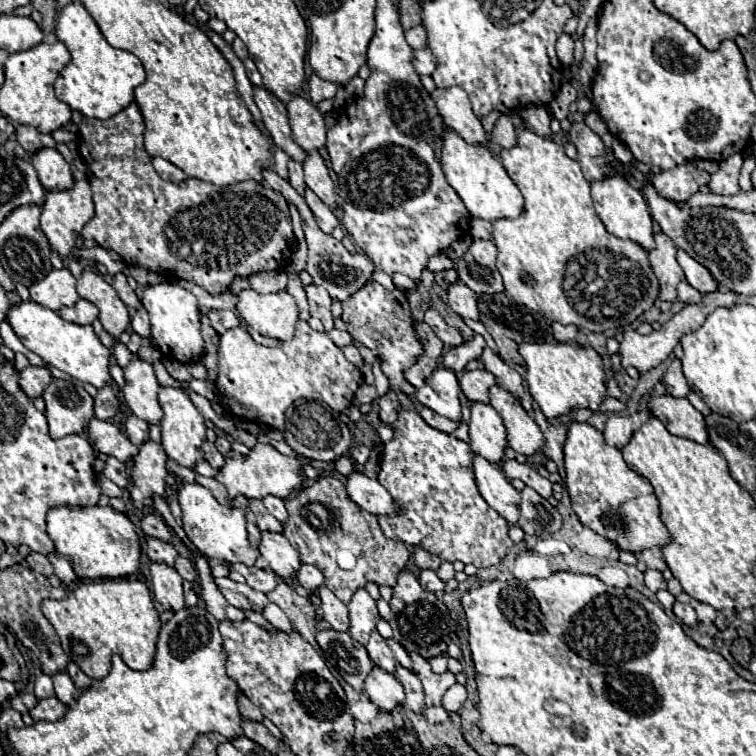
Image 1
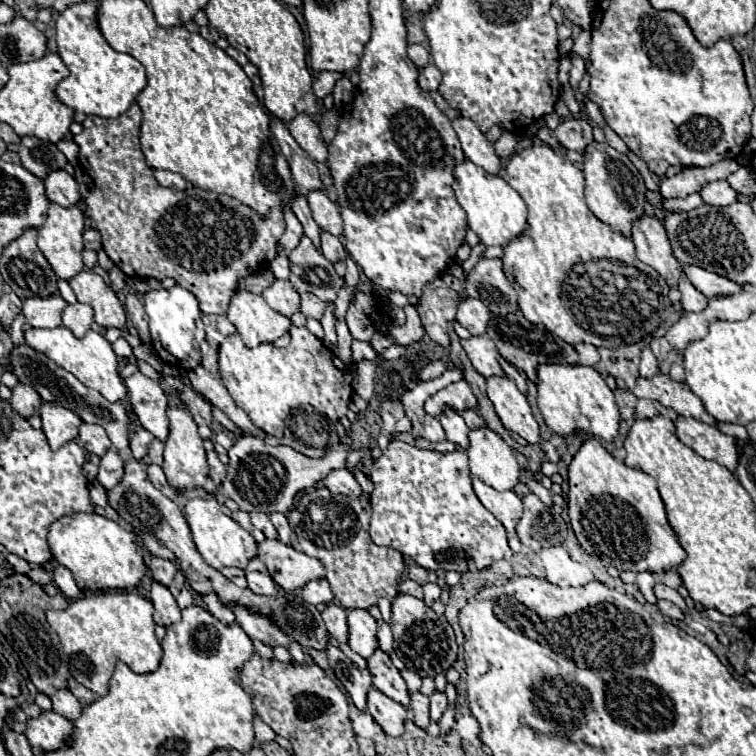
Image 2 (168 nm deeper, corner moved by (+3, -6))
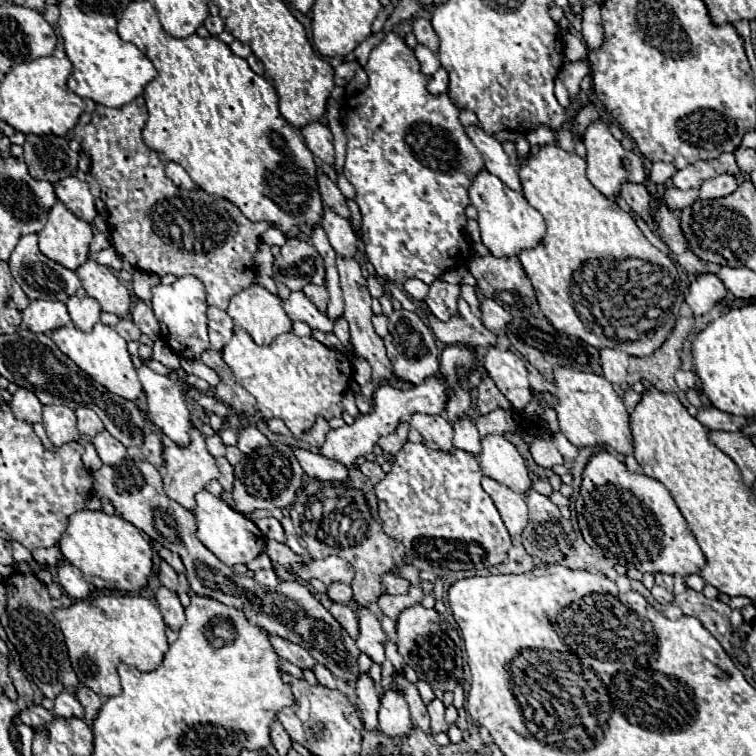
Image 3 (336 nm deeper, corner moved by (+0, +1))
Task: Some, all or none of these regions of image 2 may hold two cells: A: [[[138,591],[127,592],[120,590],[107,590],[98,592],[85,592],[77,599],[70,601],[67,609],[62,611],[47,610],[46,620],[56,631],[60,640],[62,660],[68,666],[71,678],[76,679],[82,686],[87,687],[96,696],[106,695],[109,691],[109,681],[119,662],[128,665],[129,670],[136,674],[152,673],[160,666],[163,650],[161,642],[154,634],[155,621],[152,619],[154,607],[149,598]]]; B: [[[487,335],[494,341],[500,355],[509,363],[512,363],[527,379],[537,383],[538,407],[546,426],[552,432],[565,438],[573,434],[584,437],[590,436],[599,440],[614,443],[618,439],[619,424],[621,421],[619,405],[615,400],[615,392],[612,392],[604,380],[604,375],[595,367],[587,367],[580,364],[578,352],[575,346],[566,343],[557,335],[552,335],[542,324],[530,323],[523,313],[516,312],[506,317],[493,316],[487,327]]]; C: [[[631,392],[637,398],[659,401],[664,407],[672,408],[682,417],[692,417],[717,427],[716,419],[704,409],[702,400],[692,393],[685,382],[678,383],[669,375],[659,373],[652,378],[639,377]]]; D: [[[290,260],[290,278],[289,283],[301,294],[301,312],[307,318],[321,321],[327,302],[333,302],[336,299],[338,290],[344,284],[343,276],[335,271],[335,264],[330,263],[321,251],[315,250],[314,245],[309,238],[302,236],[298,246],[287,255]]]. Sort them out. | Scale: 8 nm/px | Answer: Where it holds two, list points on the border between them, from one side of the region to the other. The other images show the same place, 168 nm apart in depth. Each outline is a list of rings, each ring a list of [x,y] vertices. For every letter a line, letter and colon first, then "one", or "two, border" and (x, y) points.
A: one
B: two, border (579, 364), (543, 363), (536, 369), (537, 382)
C: one
D: two, border (301, 294), (309, 292), (326, 302)

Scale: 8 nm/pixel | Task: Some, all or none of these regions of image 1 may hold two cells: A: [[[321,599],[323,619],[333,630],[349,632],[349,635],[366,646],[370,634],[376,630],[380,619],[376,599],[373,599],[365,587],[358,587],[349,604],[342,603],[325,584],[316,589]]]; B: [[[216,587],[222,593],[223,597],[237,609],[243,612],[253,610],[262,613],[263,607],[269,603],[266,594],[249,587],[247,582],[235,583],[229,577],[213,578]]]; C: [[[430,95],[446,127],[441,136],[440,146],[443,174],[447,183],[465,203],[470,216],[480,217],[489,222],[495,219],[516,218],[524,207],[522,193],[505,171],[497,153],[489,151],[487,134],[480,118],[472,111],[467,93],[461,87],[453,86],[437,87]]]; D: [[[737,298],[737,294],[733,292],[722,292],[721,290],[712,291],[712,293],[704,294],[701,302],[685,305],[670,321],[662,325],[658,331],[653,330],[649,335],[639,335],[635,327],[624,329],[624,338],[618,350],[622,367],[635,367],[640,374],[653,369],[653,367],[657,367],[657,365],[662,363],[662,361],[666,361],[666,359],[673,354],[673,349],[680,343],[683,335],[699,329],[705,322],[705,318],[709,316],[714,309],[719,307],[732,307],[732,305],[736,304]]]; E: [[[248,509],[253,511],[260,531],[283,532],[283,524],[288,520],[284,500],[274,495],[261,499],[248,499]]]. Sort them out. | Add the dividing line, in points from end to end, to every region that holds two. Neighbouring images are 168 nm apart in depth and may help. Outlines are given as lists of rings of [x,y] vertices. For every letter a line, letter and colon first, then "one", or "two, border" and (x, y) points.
A: two, border (348, 604), (348, 618), (348, 631)
B: one
C: two, border (446, 128), (452, 128), (468, 142), (487, 145)
D: one
E: two, border (260, 499), (262, 504), (282, 524)

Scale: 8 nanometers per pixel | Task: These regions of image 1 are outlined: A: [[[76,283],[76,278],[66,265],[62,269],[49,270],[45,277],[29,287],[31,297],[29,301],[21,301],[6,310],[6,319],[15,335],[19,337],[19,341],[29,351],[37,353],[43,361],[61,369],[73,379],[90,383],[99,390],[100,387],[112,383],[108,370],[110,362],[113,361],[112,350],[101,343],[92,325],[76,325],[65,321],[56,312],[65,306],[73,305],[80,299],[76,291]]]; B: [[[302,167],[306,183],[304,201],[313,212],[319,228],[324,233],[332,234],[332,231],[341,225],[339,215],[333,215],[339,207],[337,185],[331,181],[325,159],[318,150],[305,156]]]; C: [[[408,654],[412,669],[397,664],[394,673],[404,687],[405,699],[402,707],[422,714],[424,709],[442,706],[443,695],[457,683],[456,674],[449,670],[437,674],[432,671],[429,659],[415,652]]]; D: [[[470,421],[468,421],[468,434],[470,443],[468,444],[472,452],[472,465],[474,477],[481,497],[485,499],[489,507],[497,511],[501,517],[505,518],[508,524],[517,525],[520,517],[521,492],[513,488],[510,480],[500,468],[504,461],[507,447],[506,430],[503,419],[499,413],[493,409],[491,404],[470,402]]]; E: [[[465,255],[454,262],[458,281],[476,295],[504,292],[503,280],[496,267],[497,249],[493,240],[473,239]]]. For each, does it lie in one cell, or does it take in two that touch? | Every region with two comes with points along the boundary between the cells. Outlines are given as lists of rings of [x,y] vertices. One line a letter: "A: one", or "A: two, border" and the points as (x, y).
A: two, border (30, 300), (34, 300), (55, 311)
B: two, border (306, 187), (308, 186), (334, 210)
C: two, border (412, 669), (422, 685), (423, 705), (425, 708)
D: two, border (472, 454), (478, 453), (488, 460), (499, 464)
E: one

